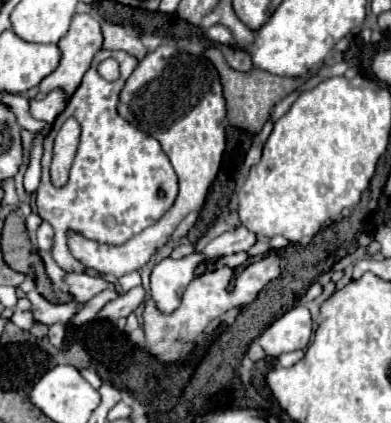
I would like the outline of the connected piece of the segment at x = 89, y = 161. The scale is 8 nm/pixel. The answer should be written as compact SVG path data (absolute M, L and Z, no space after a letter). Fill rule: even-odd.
M100 50L94 56L90 70L84 74L82 84L72 94L66 108L58 114L44 140L42 182L36 192L36 208L38 216L50 222L50 226L54 228L54 244L50 254L66 272L82 274L86 270L84 264L78 262L68 250L68 232L82 234L84 238L96 240L100 244L120 246L144 228L158 222L176 200L178 178L158 140L136 130L132 124L120 118L116 110L120 90L136 66L138 60L128 52ZM106 58L114 58L120 64L120 76L114 82L104 80L96 70L98 64ZM70 116L74 116L82 126L80 146L70 170L68 184L64 188L54 188L50 184L52 144L62 122ZM158 190L164 190L166 196L160 198Z

